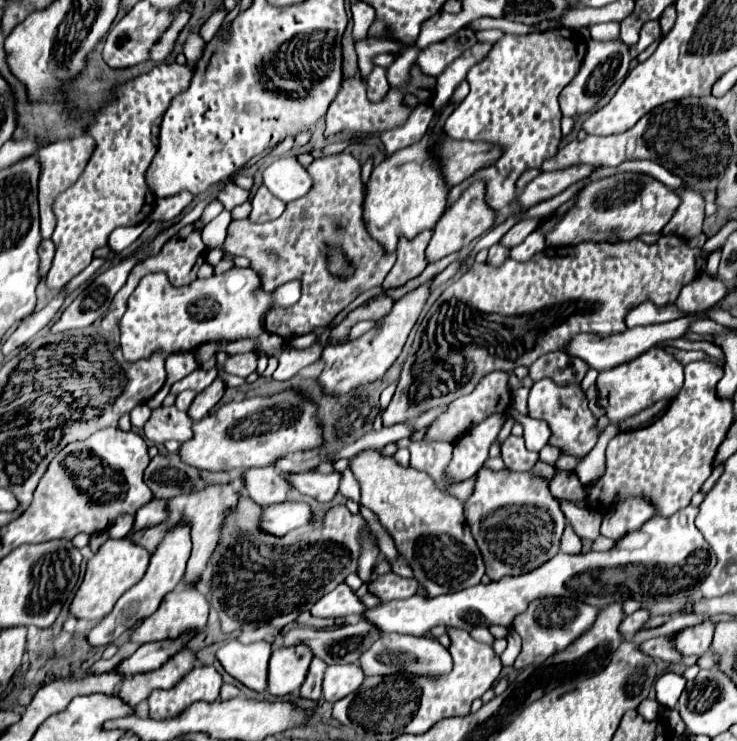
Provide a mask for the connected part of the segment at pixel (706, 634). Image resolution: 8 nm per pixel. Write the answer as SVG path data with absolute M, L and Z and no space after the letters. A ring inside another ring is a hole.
M710 621L702 623L698 627L682 629L676 635L676 649L682 655L702 655L708 651L708 647L712 643L712 633L714 633L714 625Z

